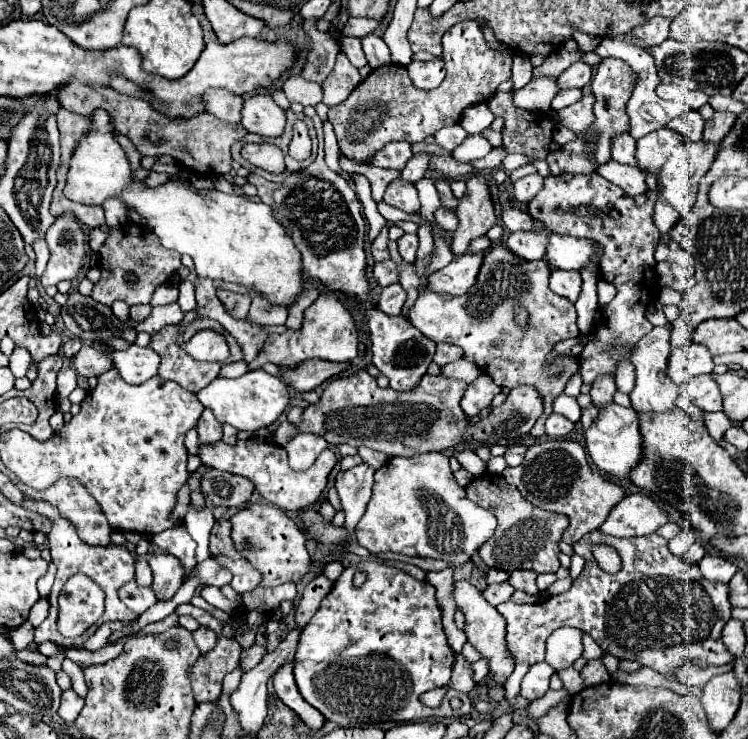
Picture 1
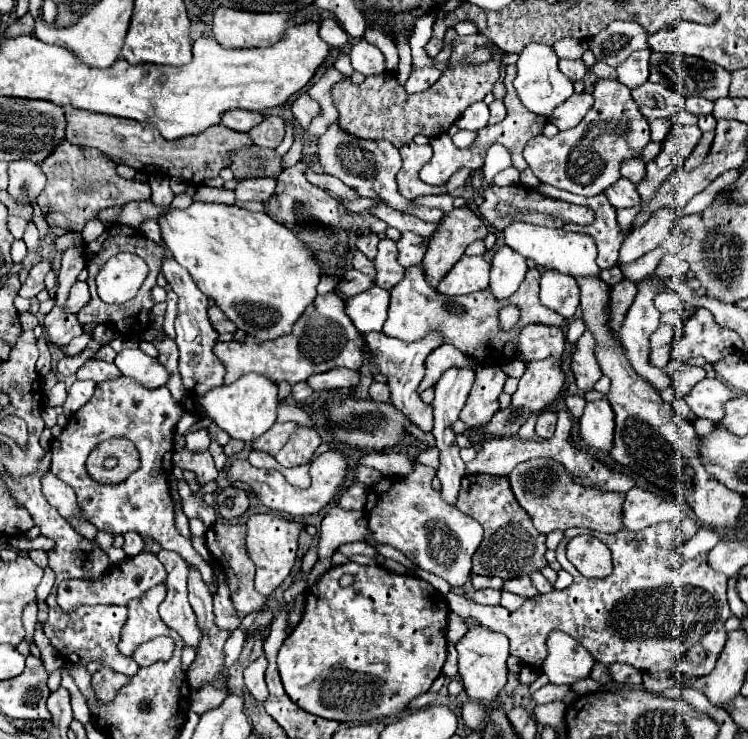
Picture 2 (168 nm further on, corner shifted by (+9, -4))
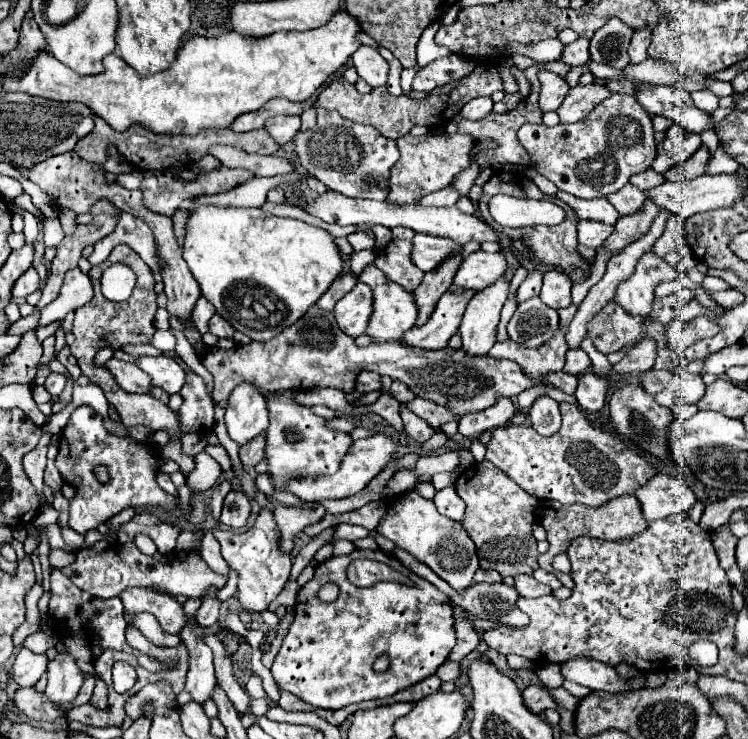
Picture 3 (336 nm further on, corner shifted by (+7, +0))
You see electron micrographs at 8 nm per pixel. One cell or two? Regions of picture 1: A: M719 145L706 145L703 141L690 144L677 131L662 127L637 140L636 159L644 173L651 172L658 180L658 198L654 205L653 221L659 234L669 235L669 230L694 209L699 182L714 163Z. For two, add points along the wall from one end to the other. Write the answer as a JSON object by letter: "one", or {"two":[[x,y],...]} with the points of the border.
{"A":"one"}

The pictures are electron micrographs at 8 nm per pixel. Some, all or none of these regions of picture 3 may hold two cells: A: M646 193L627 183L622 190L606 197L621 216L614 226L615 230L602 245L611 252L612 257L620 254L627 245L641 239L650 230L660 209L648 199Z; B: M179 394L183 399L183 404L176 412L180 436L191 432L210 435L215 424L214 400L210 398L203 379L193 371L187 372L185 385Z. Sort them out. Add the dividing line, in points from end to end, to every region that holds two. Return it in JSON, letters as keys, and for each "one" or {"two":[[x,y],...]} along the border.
{"A":{"two":[[647,198],[638,211],[621,217]]},"B":"one"}

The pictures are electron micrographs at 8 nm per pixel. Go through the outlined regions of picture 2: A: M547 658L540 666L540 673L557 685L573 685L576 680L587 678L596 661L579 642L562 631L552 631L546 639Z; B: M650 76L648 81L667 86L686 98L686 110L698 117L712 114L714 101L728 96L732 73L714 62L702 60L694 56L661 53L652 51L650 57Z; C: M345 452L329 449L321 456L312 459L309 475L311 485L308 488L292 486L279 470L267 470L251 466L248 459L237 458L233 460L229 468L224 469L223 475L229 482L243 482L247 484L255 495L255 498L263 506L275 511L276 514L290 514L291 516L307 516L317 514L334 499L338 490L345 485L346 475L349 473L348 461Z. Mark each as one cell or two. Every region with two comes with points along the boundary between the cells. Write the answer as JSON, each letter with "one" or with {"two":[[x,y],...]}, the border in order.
{"A":"one","B":{"two":[[686,98],[689,96],[700,96],[713,101]]},"C":"one"}

